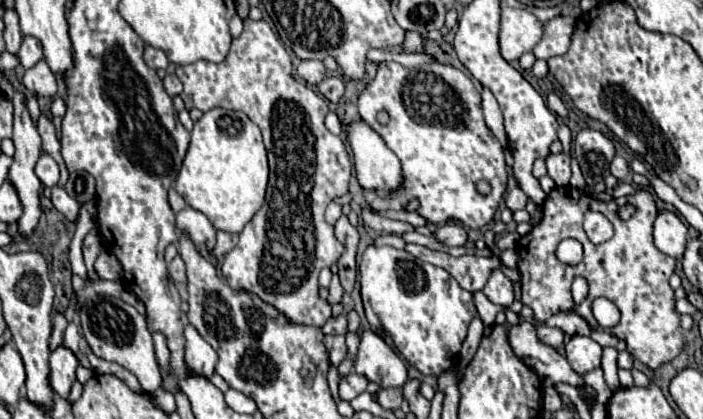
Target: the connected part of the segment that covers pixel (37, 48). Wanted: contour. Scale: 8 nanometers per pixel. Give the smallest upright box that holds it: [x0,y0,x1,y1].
[19,35,43,69]

